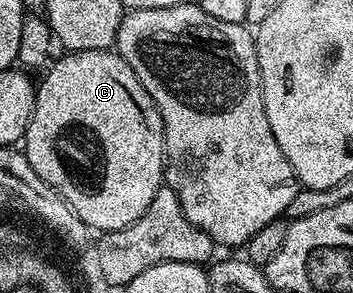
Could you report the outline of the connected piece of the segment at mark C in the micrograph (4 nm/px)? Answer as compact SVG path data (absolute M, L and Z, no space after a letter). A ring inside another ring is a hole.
M115 51L68 52L54 64L43 73L44 81L36 84L34 110L22 141L24 156L34 174L45 180L89 229L97 228L100 234L122 230L146 214L154 194L165 183L160 111L134 70Z

